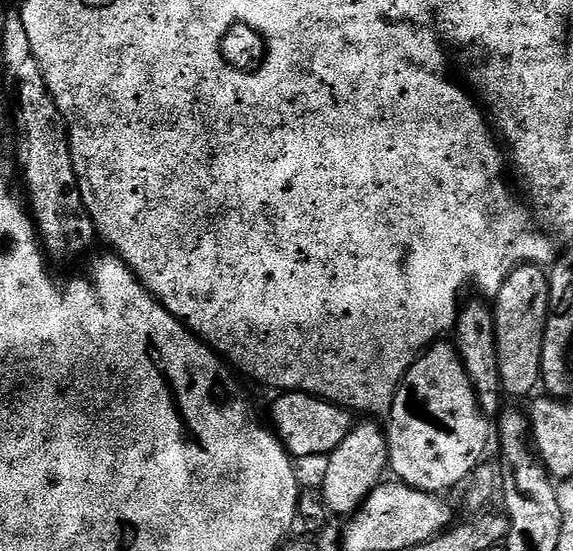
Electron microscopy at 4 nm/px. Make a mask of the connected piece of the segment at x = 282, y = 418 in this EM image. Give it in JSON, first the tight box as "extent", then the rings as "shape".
{"extent":[271,391,353,458],"shape":[[[283,391],[271,405],[271,417],[275,420],[274,432],[277,434],[292,458],[319,457],[329,455],[349,435],[353,428],[352,414],[342,405],[334,405],[321,397],[313,397],[310,393]]]}

